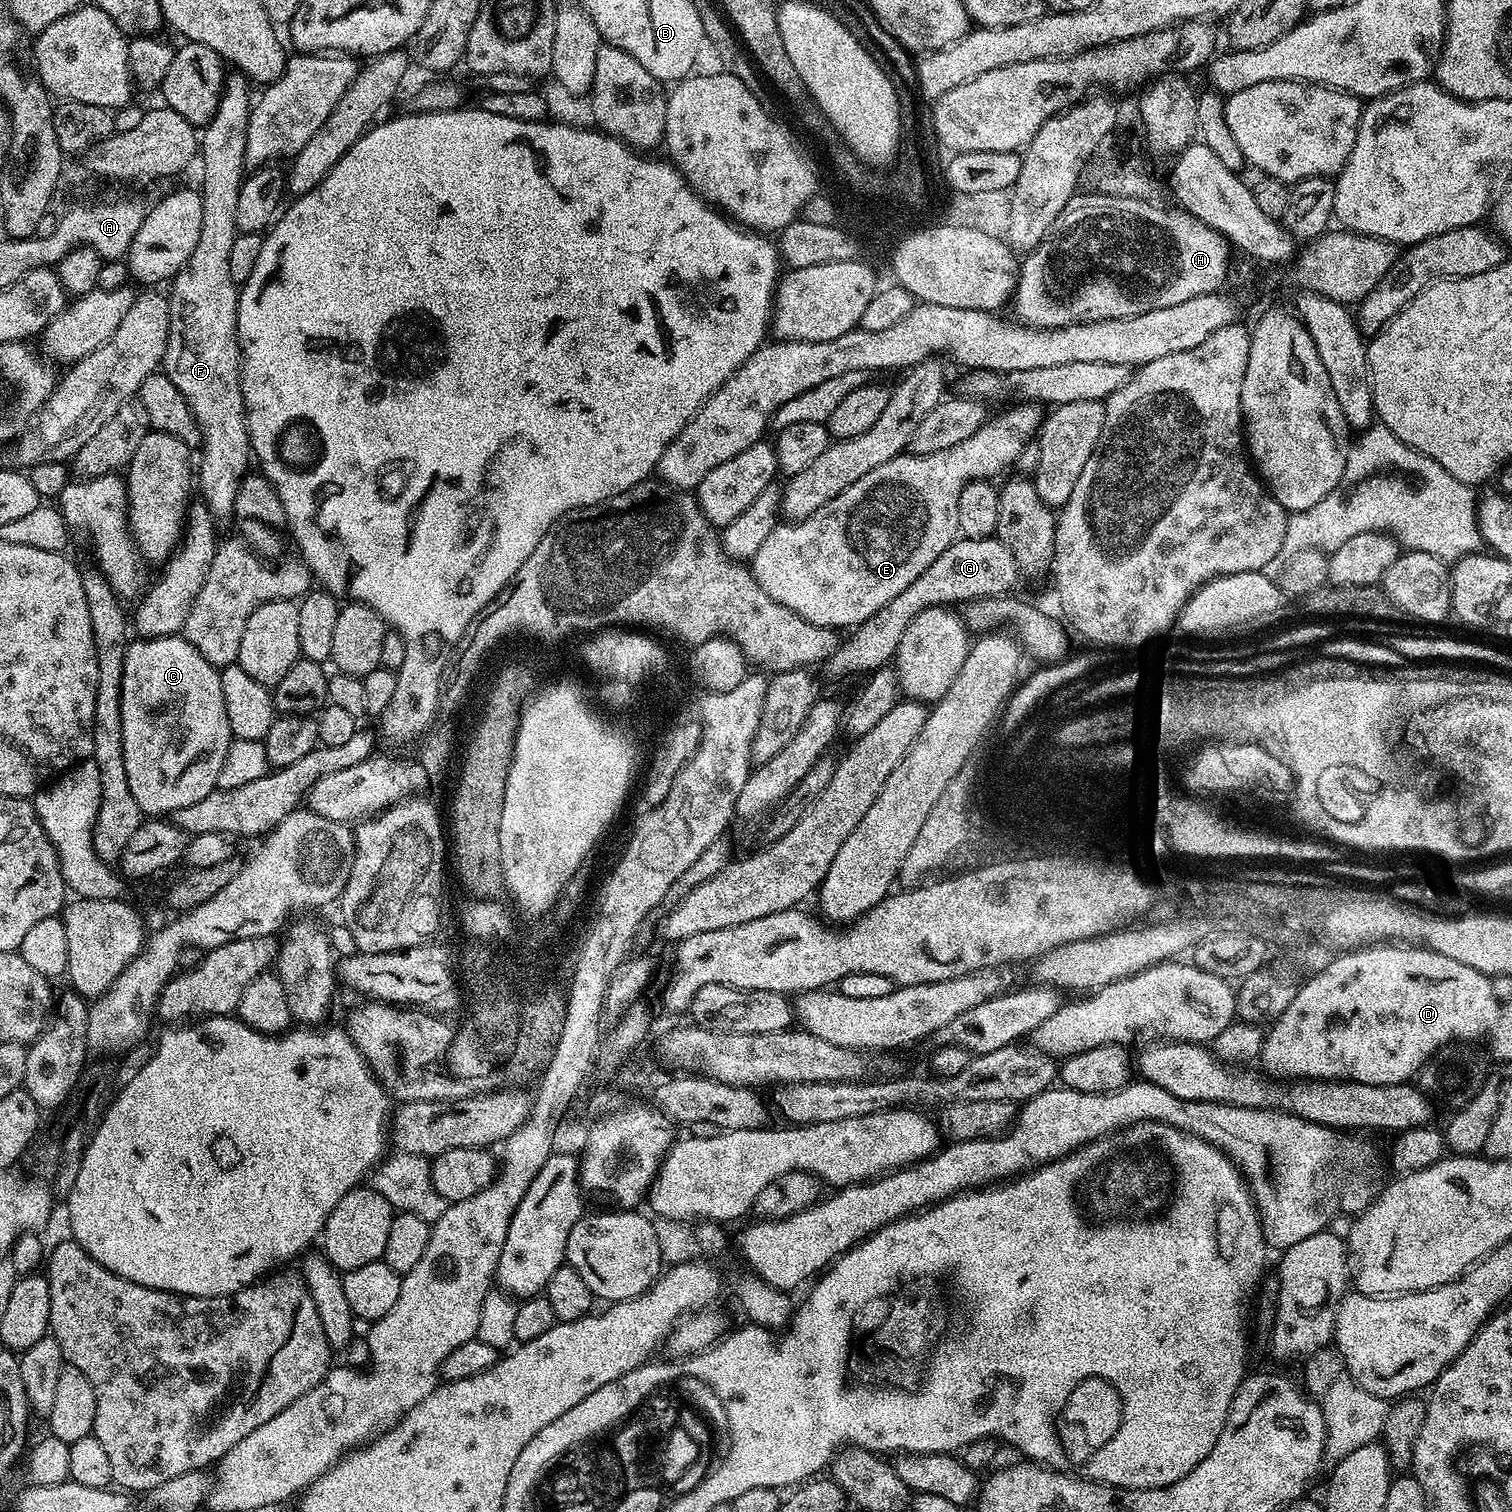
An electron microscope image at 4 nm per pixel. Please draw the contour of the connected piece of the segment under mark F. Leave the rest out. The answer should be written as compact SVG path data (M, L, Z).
M235 75L225 79L218 110L198 140L202 160L204 156L202 234L194 254L170 281L170 330L162 361L163 371L178 386L182 398L186 398L200 427L204 453L198 456L198 490L204 494L203 503L220 522L232 516L238 486L249 475L248 460L250 464L253 455L240 385L242 361L240 343L236 340L238 285L230 278L230 250L234 250L238 235L238 194L246 175L246 132L254 96L248 93L248 77Z

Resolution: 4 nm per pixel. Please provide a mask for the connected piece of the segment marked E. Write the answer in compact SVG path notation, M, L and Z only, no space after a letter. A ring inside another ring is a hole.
M1036 402L1027 403L1018 405L1016 409L1006 409L1001 416L994 418L992 416L986 419L984 424L978 430L975 430L974 434L966 438L965 441L950 446L949 449L938 450L937 453L930 453L925 456L901 454L890 458L890 462L883 462L876 469L870 470L864 477L858 478L848 489L842 490L840 494L826 502L824 506L810 514L805 520L777 523L776 529L770 534L770 538L766 538L766 542L762 542L758 554L754 554L754 558L750 561L752 577L758 582L758 586L762 586L766 590L766 594L771 600L786 606L794 614L806 618L806 622L811 624L837 630L848 630L860 624L866 618L870 618L875 612L882 610L882 606L886 606L892 598L902 594L902 590L906 590L906 586L910 586L910 582L914 582L914 578L918 578L918 574L922 574L922 570L926 570L926 566L930 566L930 562L934 562L934 558L938 558L938 554L942 554L942 550L949 548L952 541L957 539L959 526L958 500L963 488L973 480L987 481L989 478L994 478L992 476L998 475L1007 464L1008 467L1015 465L1016 459L1022 453L1023 448L1034 440L1034 437L1040 431L1042 421L1041 405Z

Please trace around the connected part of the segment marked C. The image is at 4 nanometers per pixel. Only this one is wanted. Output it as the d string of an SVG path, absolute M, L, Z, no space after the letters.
M183 635L159 636L158 638L136 638L129 643L124 659L122 674L122 750L126 758L126 778L130 778L130 791L134 794L134 802L138 802L141 813L152 818L164 818L169 814L180 812L183 808L202 802L211 792L217 791L219 775L222 774L223 763L226 762L234 737L230 730L230 718L226 718L226 698L222 696L221 669L215 668L202 654L184 639Z

